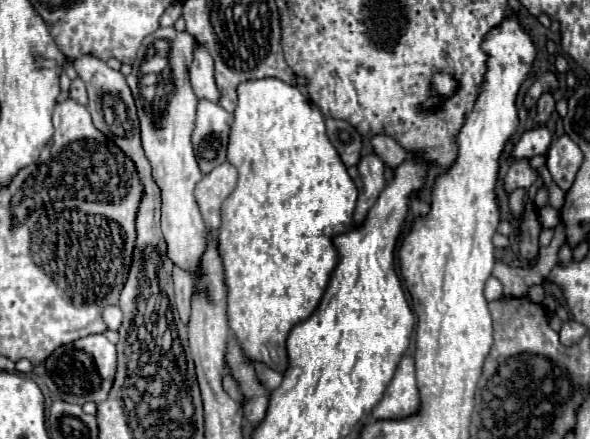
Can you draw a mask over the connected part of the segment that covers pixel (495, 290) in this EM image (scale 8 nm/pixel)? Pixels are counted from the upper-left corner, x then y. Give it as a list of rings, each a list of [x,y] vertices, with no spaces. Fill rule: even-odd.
[[[489,278],[487,284],[485,284],[485,298],[487,300],[497,300],[497,298],[501,298],[501,294],[503,294],[501,282],[497,278]]]

